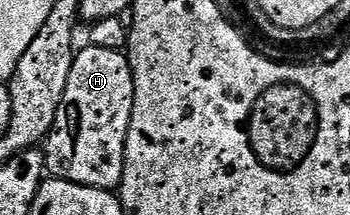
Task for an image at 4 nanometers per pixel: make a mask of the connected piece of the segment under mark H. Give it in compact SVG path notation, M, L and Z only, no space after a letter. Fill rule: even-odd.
M84 46L76 54L69 81L61 105L57 109L55 124L45 140L47 170L54 178L68 179L83 187L97 187L100 191L114 192L123 180L123 162L125 161L125 141L129 133L129 121L133 117L133 73L131 60L123 51Z

